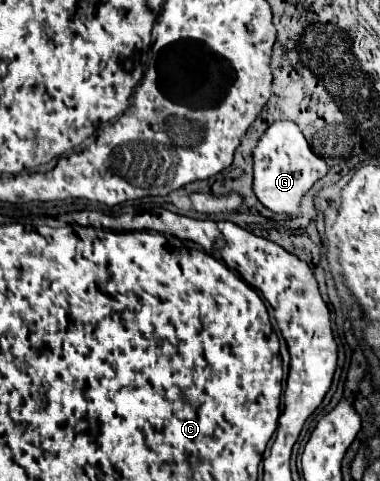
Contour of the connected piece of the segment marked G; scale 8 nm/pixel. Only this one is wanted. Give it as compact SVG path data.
M283 119L271 123L263 133L263 137L259 139L253 151L253 171L255 171L253 191L257 199L275 213L295 215L301 197L311 189L311 185L317 179L321 179L327 173L327 163L311 151L299 125L295 125L295 121Z

